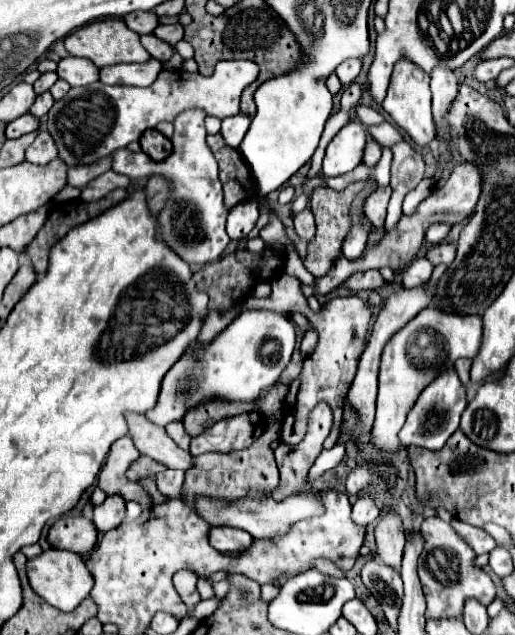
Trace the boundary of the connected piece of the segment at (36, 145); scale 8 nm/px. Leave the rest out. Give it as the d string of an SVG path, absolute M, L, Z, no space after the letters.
M41 129L39 135L35 137L35 141L27 147L25 161L35 163L35 165L47 165L55 157L57 157L57 151L55 151L53 139L51 139L51 135L45 129Z

